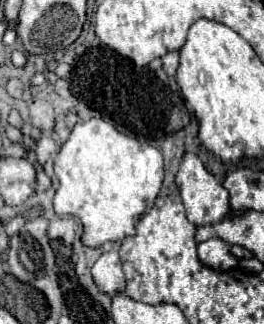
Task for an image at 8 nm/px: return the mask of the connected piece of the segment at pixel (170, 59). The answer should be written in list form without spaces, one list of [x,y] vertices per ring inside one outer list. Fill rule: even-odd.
[[[170,51],[170,53],[166,53],[164,57],[162,57],[162,69],[170,75],[170,77],[174,77],[176,75],[176,69],[178,69],[178,63],[180,63],[180,57],[178,57],[178,53],[176,51]]]

